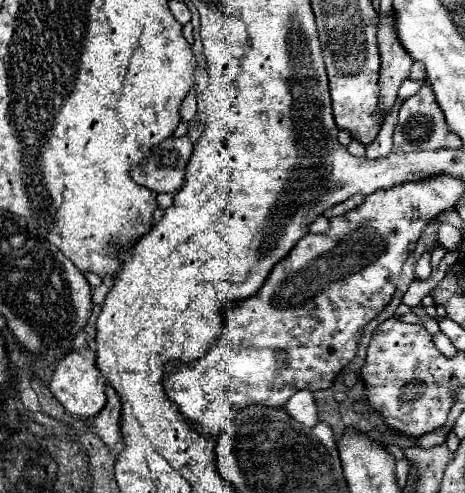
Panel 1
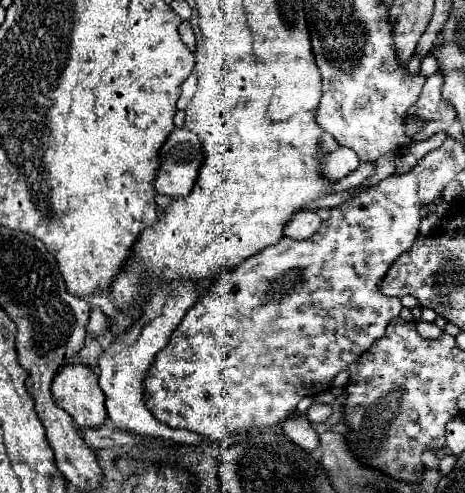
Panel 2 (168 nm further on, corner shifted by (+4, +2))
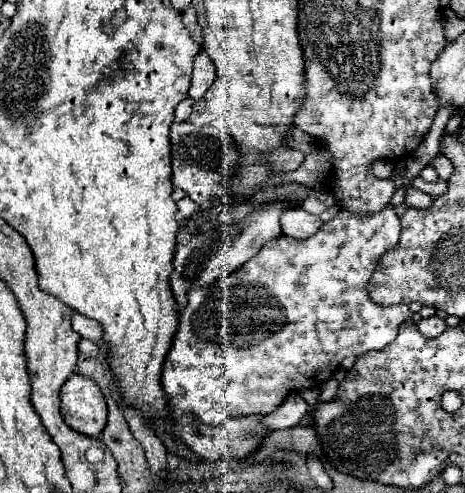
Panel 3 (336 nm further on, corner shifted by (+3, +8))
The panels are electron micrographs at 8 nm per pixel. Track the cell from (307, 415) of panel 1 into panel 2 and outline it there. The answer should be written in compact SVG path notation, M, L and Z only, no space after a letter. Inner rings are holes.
M300 416L300 418L288 418L284 420L282 424L282 430L284 434L294 442L298 444L300 448L304 448L304 452L314 452L318 448L318 434L312 430L310 422L306 416Z

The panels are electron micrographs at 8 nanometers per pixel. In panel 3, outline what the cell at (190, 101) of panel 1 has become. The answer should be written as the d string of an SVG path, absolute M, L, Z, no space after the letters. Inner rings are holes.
M201 50L195 58L195 64L193 64L193 74L191 74L191 86L189 86L189 98L193 100L199 100L207 88L213 84L215 80L215 64L213 60Z

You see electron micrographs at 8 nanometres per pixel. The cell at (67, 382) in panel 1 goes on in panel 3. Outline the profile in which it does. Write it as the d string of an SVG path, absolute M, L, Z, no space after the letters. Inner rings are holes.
M73 374L61 388L61 414L65 422L87 436L97 436L107 424L107 404L97 382Z

